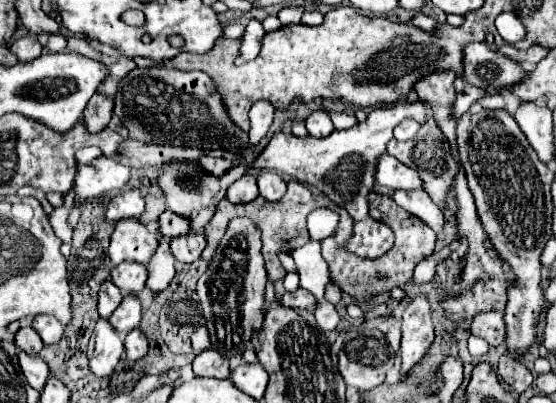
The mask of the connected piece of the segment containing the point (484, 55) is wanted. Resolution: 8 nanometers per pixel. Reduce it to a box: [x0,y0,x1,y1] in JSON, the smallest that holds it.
[461,42,525,90]

